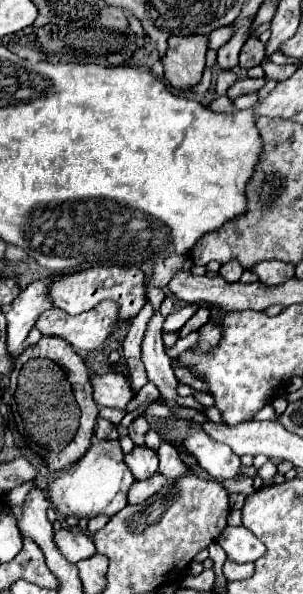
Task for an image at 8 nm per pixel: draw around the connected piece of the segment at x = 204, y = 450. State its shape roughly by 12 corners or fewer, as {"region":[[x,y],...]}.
{"region":[[195,429],[183,445],[213,479],[241,477],[239,457]]}

